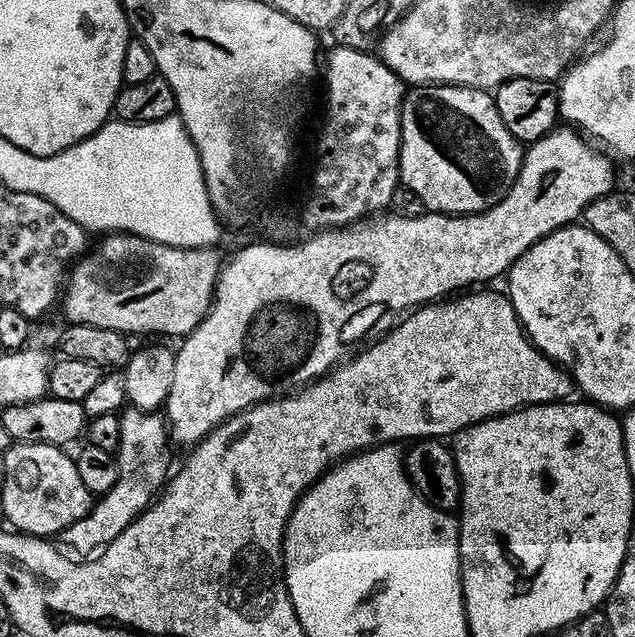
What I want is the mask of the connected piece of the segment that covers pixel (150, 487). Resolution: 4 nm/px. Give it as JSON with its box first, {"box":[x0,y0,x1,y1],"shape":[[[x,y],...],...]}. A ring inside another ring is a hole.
{"box":[59,408,171,556],"shape":[[[125,408],[119,414],[119,442],[115,451],[117,459],[117,479],[107,493],[94,501],[93,509],[83,516],[83,520],[75,520],[75,524],[62,530],[59,542],[77,556],[93,556],[105,549],[123,528],[127,528],[149,507],[149,503],[157,497],[170,477],[169,446],[171,439],[166,419],[160,413],[147,410]]]}

